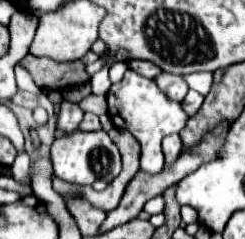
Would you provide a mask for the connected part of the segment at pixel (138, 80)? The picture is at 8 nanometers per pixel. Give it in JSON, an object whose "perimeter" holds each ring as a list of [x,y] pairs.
{"perimeter":[[[132,69],[126,71],[126,75],[120,83],[110,87],[110,91],[108,91],[108,113],[110,113],[112,123],[116,127],[132,131],[132,135],[138,139],[138,143],[142,145],[140,169],[144,173],[150,173],[150,175],[158,175],[164,169],[164,155],[160,149],[160,141],[166,135],[182,131],[190,119],[190,115],[182,109],[182,103],[166,97],[158,89],[154,79],[146,79]]]}

